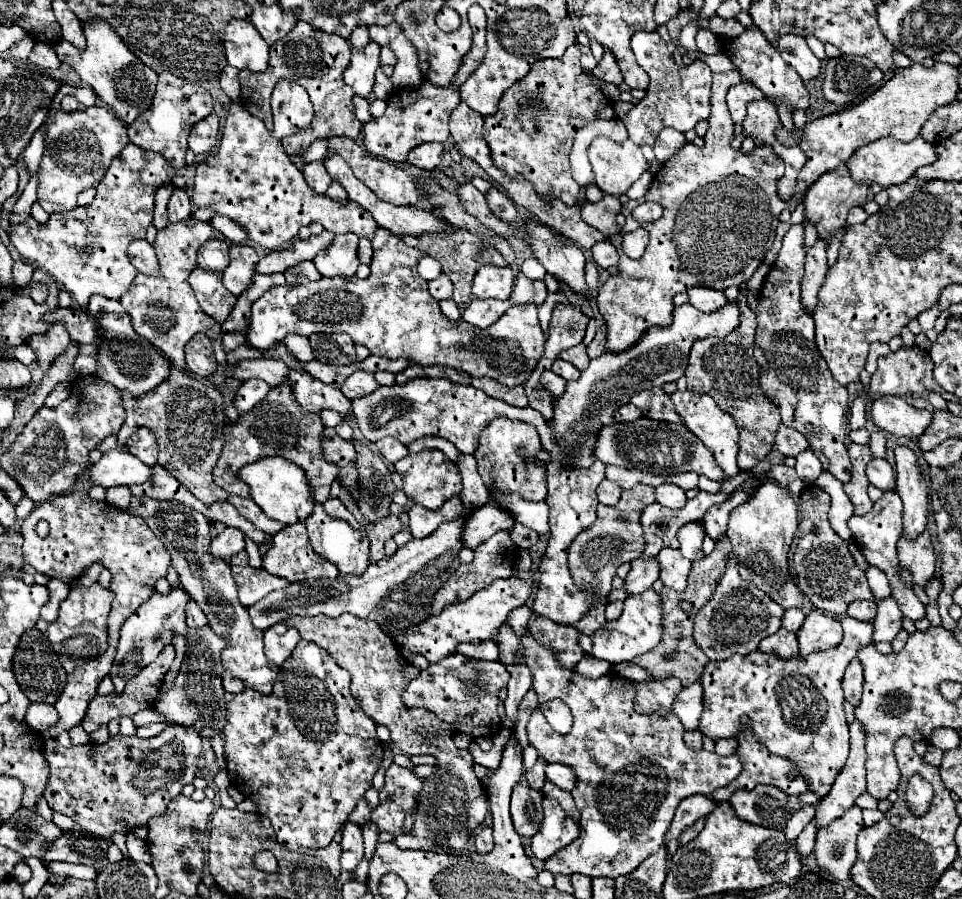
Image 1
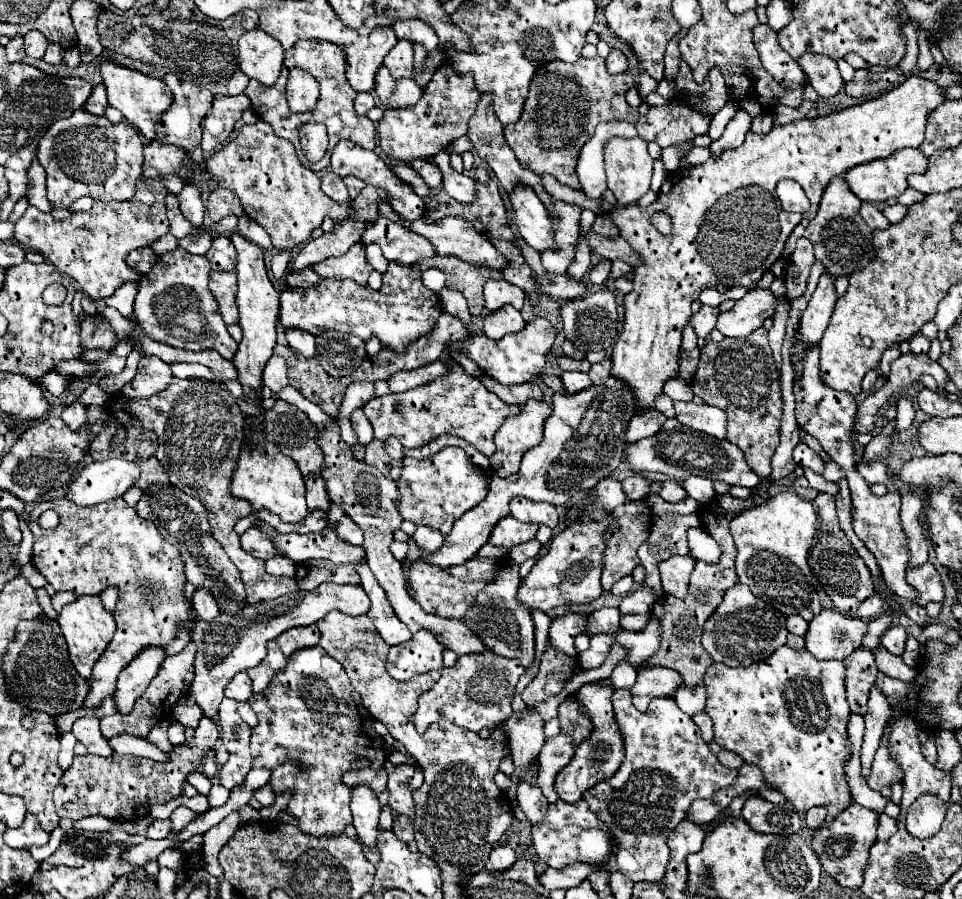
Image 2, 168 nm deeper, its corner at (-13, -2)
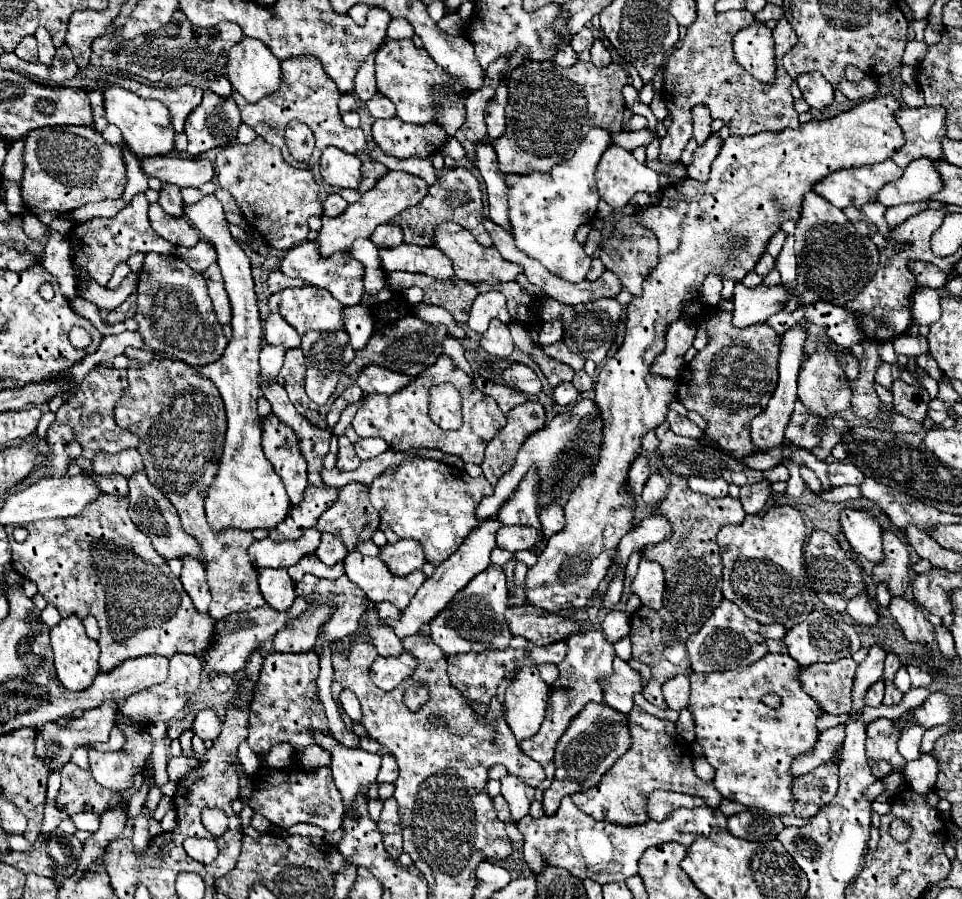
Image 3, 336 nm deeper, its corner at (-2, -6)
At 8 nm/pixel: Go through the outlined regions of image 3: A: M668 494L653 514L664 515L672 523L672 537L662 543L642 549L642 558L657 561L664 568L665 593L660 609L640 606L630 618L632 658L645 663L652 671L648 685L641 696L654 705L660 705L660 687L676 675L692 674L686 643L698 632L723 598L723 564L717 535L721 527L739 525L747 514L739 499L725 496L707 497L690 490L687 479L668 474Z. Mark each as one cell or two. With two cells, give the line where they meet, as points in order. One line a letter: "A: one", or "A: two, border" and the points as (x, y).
A: one

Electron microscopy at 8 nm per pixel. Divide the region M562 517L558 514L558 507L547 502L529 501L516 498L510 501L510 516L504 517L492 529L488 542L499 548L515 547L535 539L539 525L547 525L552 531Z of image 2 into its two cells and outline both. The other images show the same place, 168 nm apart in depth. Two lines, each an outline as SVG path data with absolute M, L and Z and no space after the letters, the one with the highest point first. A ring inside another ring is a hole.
M516 498L510 501L510 516L518 521L547 525L552 531L557 529L557 524L562 519L558 514L558 507L547 502L529 501L524 498Z
M507 516L496 523L488 542L499 548L511 549L516 545L527 543L530 539L535 539L537 529L539 525L536 523L526 523Z

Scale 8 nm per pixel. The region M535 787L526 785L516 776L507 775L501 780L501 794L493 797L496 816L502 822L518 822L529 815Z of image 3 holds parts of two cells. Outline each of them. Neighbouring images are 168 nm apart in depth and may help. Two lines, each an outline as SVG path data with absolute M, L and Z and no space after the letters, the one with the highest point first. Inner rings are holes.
M507 775L501 780L501 794L508 803L513 822L518 822L525 815L529 815L535 787L526 785L516 776Z
M498 794L497 797L493 797L492 801L496 811L496 816L500 819L500 821L513 821L512 816L510 816L508 803L506 803L506 800L502 794Z

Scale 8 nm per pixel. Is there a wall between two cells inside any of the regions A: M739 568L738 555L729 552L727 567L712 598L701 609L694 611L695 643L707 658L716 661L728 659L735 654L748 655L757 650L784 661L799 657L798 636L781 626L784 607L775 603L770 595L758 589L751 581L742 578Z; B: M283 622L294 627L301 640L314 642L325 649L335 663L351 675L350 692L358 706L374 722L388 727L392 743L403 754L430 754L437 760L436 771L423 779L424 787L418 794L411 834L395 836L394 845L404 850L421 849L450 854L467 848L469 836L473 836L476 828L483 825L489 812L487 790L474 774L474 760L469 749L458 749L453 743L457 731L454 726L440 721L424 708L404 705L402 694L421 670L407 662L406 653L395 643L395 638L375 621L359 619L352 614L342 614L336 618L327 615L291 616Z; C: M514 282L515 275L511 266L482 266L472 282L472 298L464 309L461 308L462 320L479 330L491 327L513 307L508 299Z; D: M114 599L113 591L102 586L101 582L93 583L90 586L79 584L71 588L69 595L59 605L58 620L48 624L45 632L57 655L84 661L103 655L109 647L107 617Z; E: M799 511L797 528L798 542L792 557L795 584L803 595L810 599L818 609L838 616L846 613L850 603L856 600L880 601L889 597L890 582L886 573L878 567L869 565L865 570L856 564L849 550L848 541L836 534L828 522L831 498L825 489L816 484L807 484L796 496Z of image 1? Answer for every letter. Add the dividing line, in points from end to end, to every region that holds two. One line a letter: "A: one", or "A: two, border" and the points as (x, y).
A: two, border (781, 626), (775, 632), (768, 634), (757, 645), (758, 649)
B: one
C: two, border (472, 297), (490, 298), (507, 300)
D: one
E: two, border (865, 570), (864, 573), (868, 586), (875, 599)

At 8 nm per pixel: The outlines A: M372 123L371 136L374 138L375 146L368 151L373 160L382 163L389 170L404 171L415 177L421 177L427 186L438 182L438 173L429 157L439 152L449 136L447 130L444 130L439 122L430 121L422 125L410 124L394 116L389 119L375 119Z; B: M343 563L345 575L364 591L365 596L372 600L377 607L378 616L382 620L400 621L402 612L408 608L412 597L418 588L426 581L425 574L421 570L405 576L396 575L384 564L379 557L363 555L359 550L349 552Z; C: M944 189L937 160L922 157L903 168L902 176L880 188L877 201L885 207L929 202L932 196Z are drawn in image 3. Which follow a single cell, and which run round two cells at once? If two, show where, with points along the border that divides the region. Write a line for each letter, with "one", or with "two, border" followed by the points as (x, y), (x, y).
A: two, border (375, 146), (385, 154), (401, 159), (408, 156), (426, 156), (428, 158)
B: two, border (374, 603), (379, 600), (388, 600), (400, 612)
C: one

